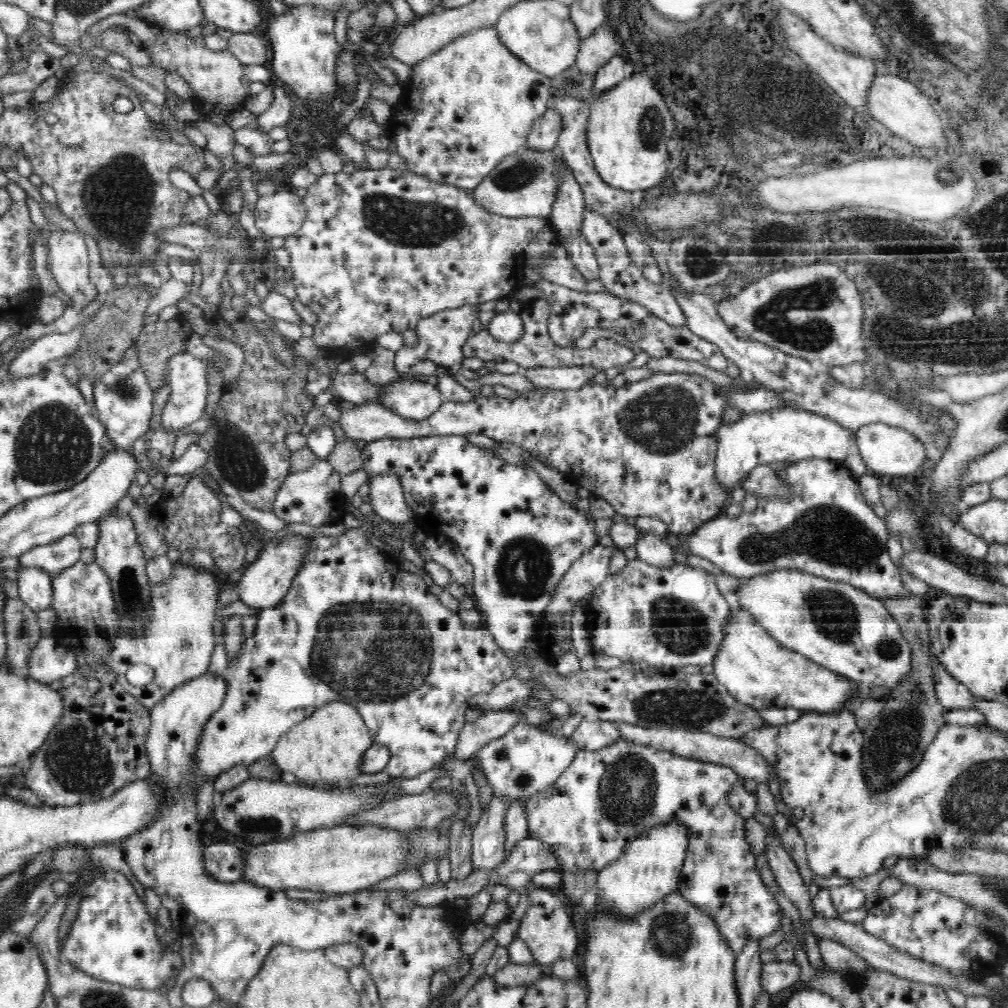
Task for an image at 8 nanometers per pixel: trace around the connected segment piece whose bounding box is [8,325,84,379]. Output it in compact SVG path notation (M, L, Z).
M78 325L70 332L50 333L36 339L29 348L24 349L11 361L8 367L8 379L27 377L48 368L48 364L52 364L56 357L71 352L73 346L80 340L83 327Z

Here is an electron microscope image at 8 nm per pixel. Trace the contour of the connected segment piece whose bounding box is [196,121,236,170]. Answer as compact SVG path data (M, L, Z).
M198 121L196 126L207 138L207 149L221 160L223 168L233 169L235 156L232 152L236 146L234 130L227 125L216 126L207 121Z

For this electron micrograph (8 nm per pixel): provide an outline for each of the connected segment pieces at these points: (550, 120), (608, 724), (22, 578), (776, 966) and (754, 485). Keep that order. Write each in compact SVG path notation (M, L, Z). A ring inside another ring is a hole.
M552 108L546 109L546 112L539 119L536 119L528 136L528 150L543 151L556 147L561 128L560 114L557 114Z
M583 719L575 732L570 736L579 749L600 750L616 740L621 739L613 721Z
M23 567L18 572L19 599L36 612L52 604L52 576L36 567Z
M772 961L763 964L761 973L762 990L769 995L776 994L788 986L796 985L800 981L800 966L795 961Z
M770 464L760 465L749 473L747 480L740 486L746 494L752 493L759 500L768 498L781 498L781 500L792 500L790 487L778 481L778 472L770 468Z

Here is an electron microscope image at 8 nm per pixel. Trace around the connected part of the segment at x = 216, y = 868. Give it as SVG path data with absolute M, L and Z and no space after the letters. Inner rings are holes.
M232 841L205 846L204 867L214 880L240 881L241 876L236 875L236 864L240 864L240 848L233 845Z

